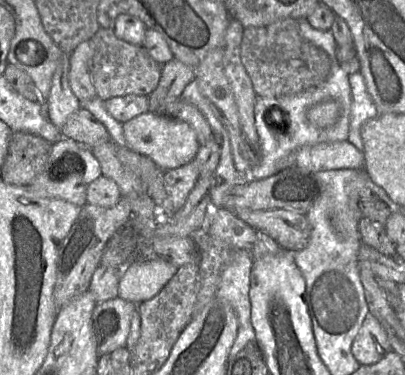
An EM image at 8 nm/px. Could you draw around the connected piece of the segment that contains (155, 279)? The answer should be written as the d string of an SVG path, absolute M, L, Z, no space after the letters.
M163 260L129 263L119 279L119 296L135 304L155 297L177 268Z

